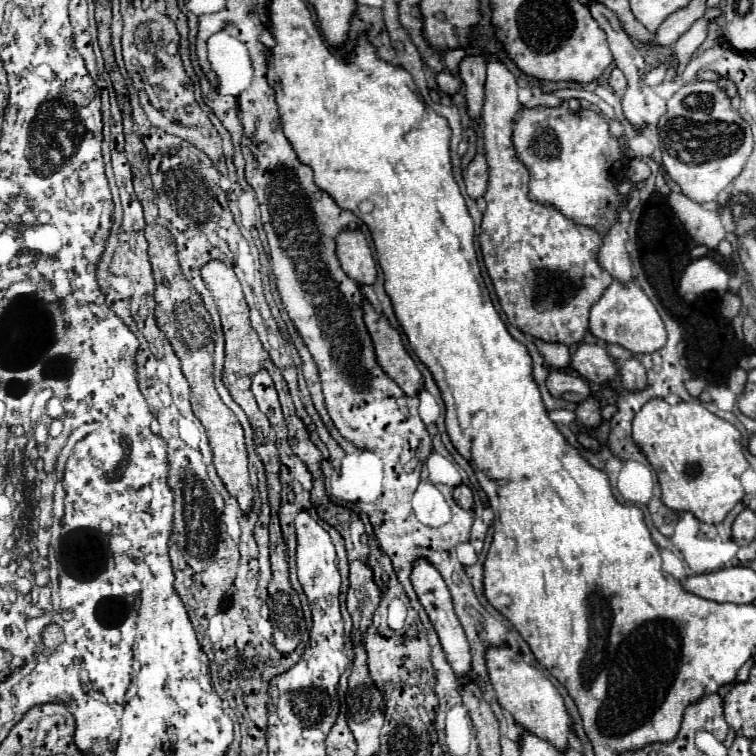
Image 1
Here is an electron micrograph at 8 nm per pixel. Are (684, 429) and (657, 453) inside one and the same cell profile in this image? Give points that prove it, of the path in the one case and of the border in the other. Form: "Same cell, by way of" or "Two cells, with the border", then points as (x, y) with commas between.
Same cell, by way of (667, 438)

